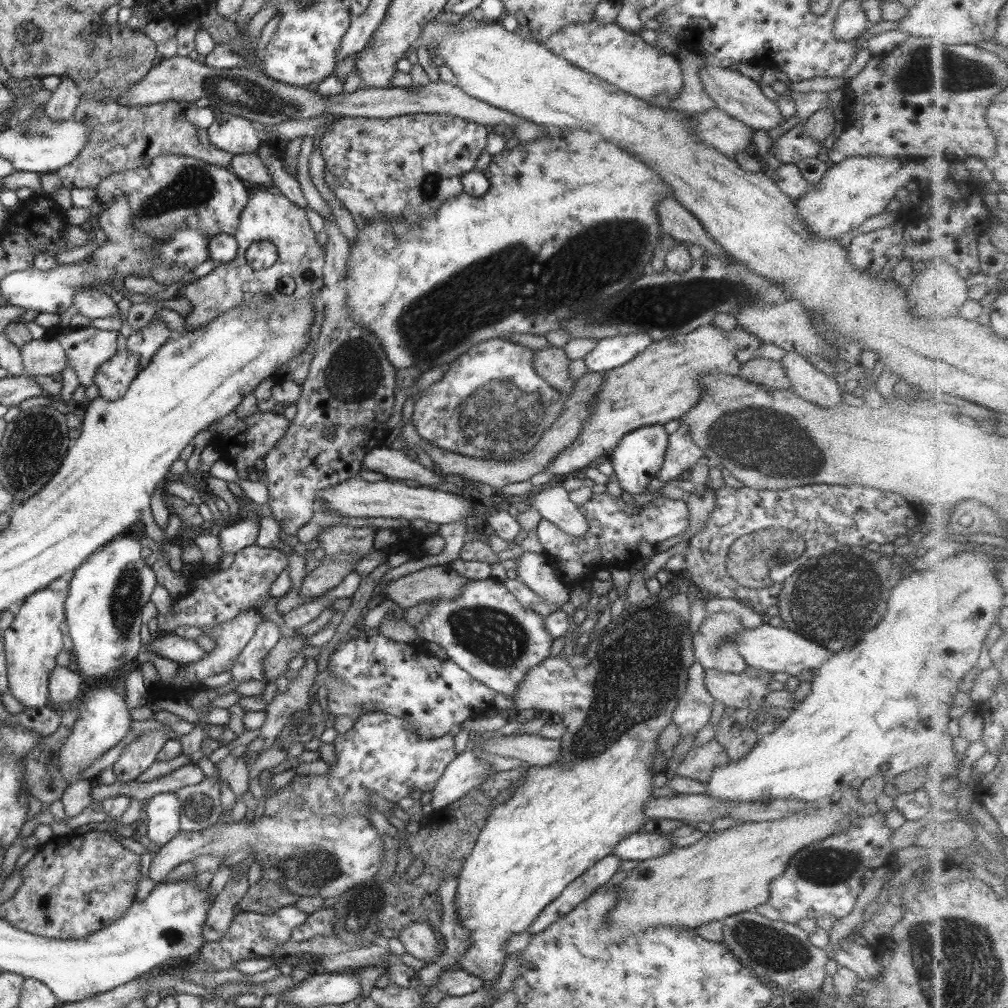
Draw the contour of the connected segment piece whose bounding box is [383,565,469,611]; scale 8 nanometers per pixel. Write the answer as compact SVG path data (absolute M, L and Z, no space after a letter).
M448 565L429 566L385 584L383 595L402 611L433 599L451 599L467 581Z

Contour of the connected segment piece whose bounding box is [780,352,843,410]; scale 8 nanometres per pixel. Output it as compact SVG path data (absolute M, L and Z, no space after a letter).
M785 353L780 360L785 377L796 396L816 406L842 406L841 390L833 378L818 372L799 354Z

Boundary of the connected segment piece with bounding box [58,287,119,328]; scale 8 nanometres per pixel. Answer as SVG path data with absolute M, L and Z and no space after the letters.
M79 287L75 291L73 303L69 305L69 308L65 312L60 314L61 321L58 327L67 327L69 318L73 314L81 314L81 316L85 316L85 318L89 318L90 320L101 317L119 317L116 303L103 291L93 287Z

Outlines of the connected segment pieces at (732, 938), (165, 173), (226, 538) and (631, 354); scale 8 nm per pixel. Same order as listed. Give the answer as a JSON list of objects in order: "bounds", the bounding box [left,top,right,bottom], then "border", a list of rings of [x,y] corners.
[{"bounds":[721,910,828,994],"border":[[[754,910],[738,912],[721,920],[722,945],[753,976],[765,978],[781,988],[785,994],[791,992],[817,992],[826,976],[824,966],[828,961],[827,951],[811,944],[808,934],[795,924],[769,920]]]},{"bounds":[94,155,247,240],"border":[[[159,155],[149,164],[110,174],[94,188],[96,202],[107,208],[115,196],[125,194],[131,210],[131,226],[157,240],[167,240],[175,228],[199,228],[205,236],[233,234],[239,213],[247,204],[247,185],[228,167],[207,164],[189,156]]]},{"bounds":[219,517,259,559],"border":[[[259,517],[236,519],[231,525],[223,527],[219,533],[221,559],[233,557],[235,552],[245,546],[253,545],[259,530]]]},{"bounds":[582,333,653,373],"border":[[[644,333],[613,336],[600,339],[591,352],[582,359],[588,373],[607,372],[629,363],[653,341]]]}]

